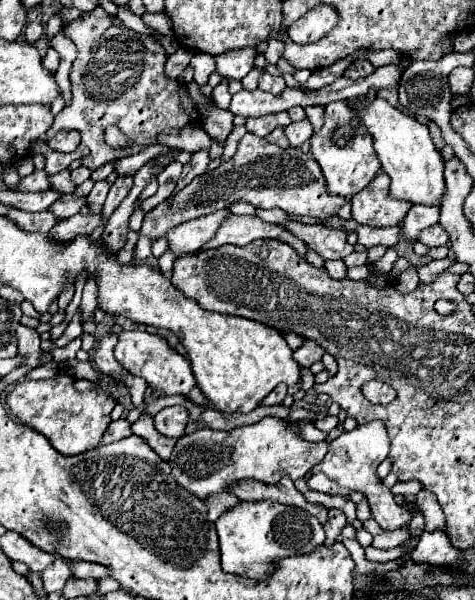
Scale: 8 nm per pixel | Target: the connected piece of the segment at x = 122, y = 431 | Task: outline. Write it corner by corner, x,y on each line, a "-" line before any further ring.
120,418
116,422
110,422
110,426
106,428
104,436
102,436
102,444
112,444
118,440
124,440
128,436
132,436
132,424
126,418

